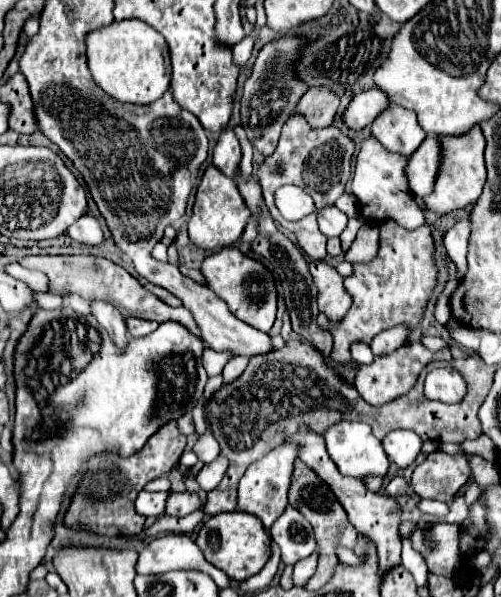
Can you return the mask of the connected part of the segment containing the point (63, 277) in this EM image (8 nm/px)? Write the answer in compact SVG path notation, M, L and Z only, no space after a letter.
M28 255L28 257L22 257L18 263L26 269L42 271L48 277L48 293L62 295L62 297L76 293L88 301L92 301L92 299L108 301L124 317L150 319L150 321L158 321L158 323L178 321L178 323L184 323L184 327L188 327L194 335L200 335L196 331L196 323L192 323L192 313L188 313L188 309L168 307L166 303L156 299L156 295L152 295L150 291L144 291L144 287L140 285L140 281L136 277L132 277L126 269L112 263L110 259L90 257L90 255Z

